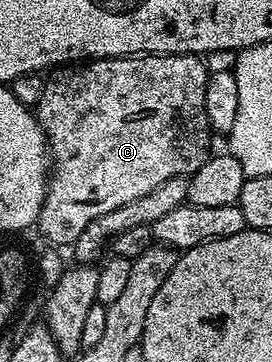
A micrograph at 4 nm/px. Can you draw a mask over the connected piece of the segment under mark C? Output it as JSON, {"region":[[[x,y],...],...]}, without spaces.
{"region":[[[143,54],[91,60],[81,67],[70,66],[59,71],[54,74],[59,76],[52,77],[43,86],[36,115],[46,135],[52,167],[36,228],[50,243],[47,245],[73,246],[84,226],[100,214],[108,214],[108,210],[116,210],[116,206],[124,206],[124,202],[136,202],[136,198],[144,198],[144,194],[152,194],[152,190],[156,190],[160,182],[168,182],[168,178],[188,178],[210,159],[212,133],[204,110],[208,68],[198,60],[201,59],[194,54]]]}

